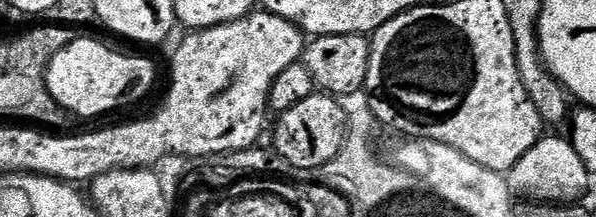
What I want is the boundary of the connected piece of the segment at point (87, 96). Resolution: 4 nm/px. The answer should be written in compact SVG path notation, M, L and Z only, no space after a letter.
M85 35L60 49L45 69L45 82L51 95L74 118L109 113L125 100L141 101L152 91L156 81L157 69L147 58L116 53L103 42L92 41Z

